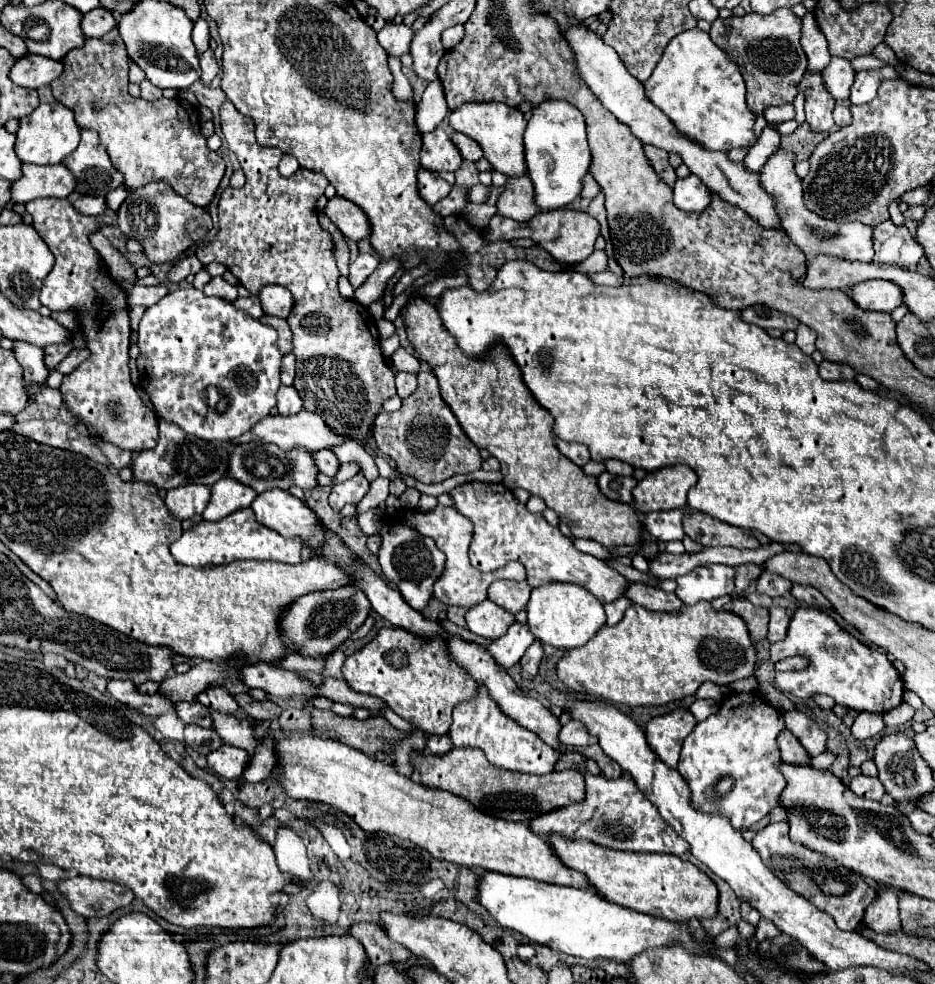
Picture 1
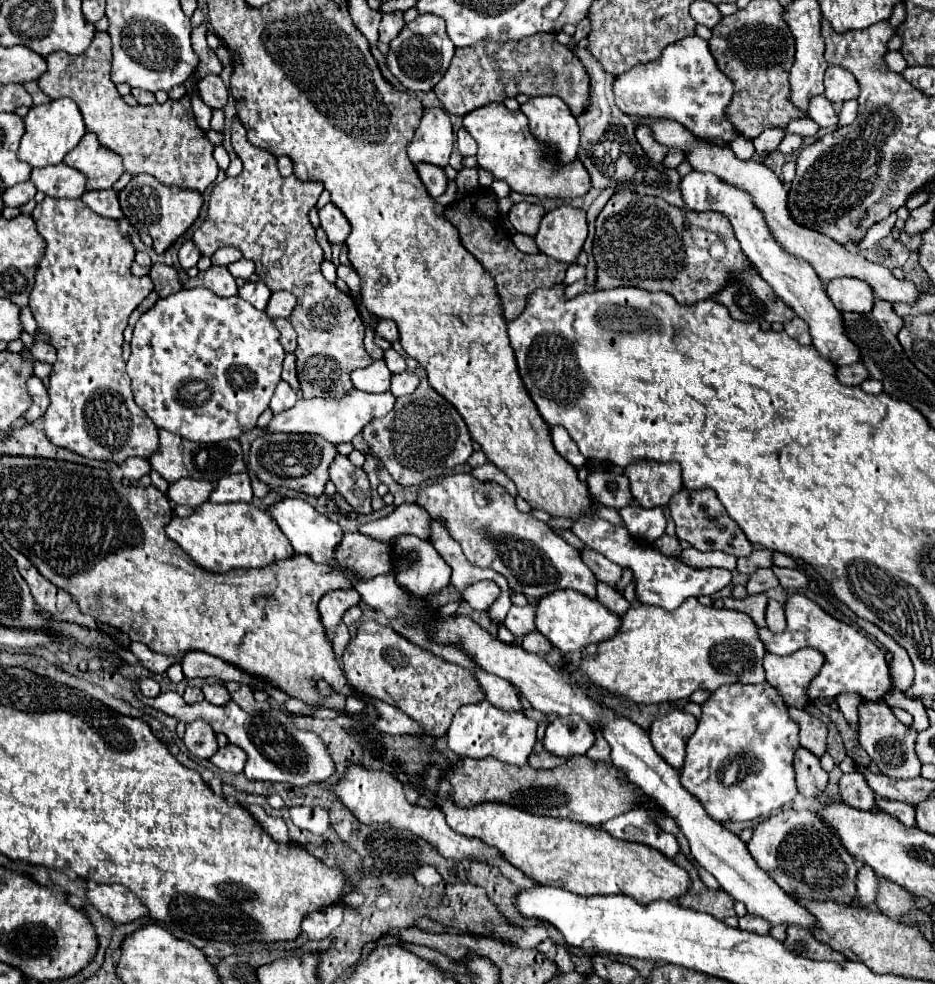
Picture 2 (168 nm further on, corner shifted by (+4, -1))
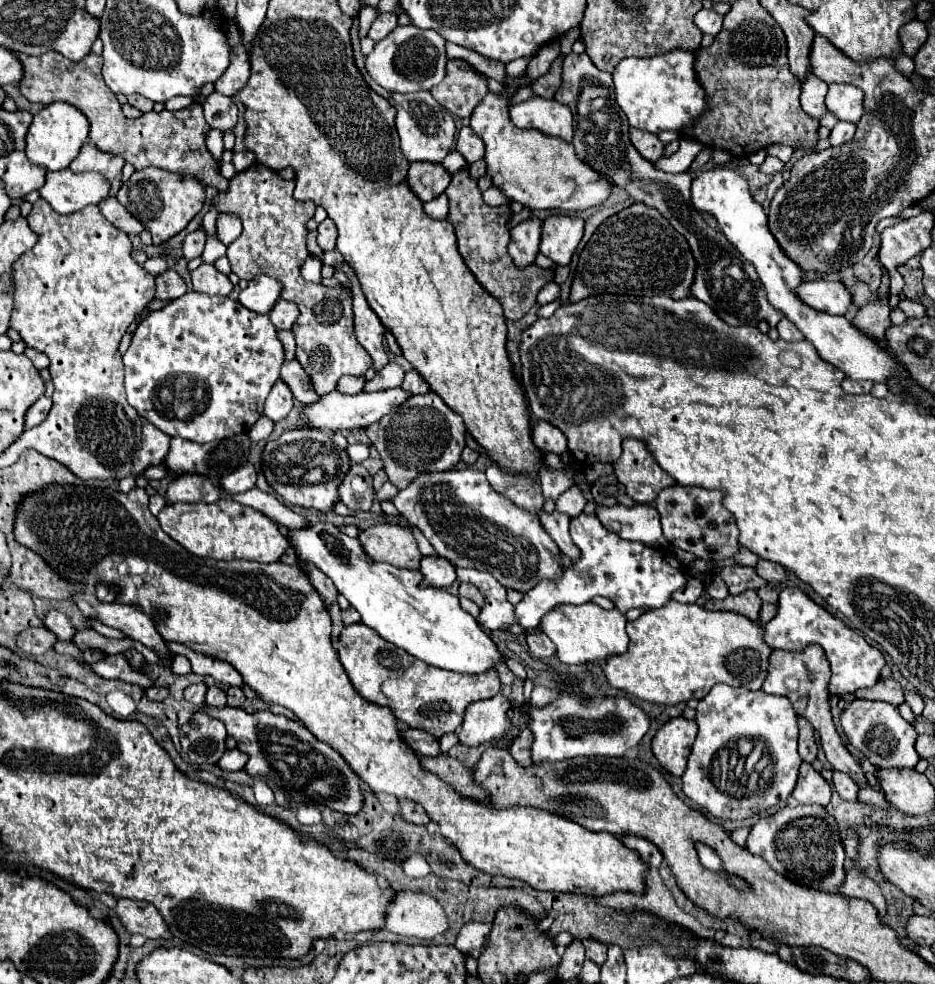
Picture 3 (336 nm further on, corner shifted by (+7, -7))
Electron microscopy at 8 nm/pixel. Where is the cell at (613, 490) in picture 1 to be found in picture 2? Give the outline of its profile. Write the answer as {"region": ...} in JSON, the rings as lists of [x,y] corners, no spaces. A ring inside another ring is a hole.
{"region":[[[595,471],[587,479],[589,493],[597,503],[603,503],[613,509],[623,509],[633,503],[629,491],[629,479],[611,471]]]}

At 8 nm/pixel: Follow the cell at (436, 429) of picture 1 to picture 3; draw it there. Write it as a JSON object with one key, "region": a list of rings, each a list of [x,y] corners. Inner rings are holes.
{"region":[[[436,393],[414,395],[406,403],[402,403],[392,413],[384,415],[378,425],[372,423],[366,427],[370,443],[378,449],[384,471],[392,485],[404,489],[412,479],[420,473],[430,471],[448,471],[454,469],[460,461],[460,453],[464,449],[466,427],[458,413],[454,413]]]}

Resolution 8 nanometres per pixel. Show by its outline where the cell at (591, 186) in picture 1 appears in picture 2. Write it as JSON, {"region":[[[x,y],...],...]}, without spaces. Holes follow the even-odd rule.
{"region":[[[489,103],[485,107],[479,107],[479,109],[463,115],[463,127],[471,133],[471,137],[479,145],[479,153],[477,153],[479,167],[483,167],[485,171],[493,173],[495,179],[507,181],[509,187],[513,191],[517,191],[517,193],[539,195],[539,197],[565,197],[565,199],[573,199],[573,197],[585,195],[591,189],[589,173],[581,165],[581,161],[573,161],[571,165],[557,167],[557,165],[553,165],[551,159],[547,159],[547,153],[543,151],[543,147],[529,133],[529,129],[527,129],[527,117],[521,111],[509,111],[503,103]]]}

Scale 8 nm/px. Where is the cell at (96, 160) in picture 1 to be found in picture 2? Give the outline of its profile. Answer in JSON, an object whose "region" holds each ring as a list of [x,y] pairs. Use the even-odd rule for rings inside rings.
{"region":[[[87,131],[79,145],[69,151],[63,159],[63,163],[71,165],[73,169],[79,169],[83,175],[87,175],[87,191],[97,189],[111,189],[113,183],[123,175],[123,163],[117,153],[111,153],[107,147],[103,147],[95,133]]]}

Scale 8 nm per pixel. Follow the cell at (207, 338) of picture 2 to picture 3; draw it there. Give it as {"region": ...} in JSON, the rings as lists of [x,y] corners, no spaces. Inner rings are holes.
{"region":[[[184,293],[182,297],[174,299],[172,303],[168,303],[164,309],[160,311],[152,311],[134,331],[132,343],[128,347],[128,351],[124,353],[124,367],[126,367],[126,395],[128,395],[128,403],[138,411],[140,417],[144,417],[148,423],[152,423],[154,427],[158,427],[162,433],[170,435],[170,437],[182,437],[194,443],[210,443],[214,439],[224,439],[224,437],[232,437],[236,433],[242,431],[250,431],[250,427],[258,421],[258,417],[262,415],[262,407],[264,401],[274,385],[274,381],[280,377],[280,367],[282,367],[282,343],[276,337],[276,329],[270,323],[268,315],[256,315],[252,311],[248,311],[242,303],[232,301],[230,297],[208,297],[204,293]]]}

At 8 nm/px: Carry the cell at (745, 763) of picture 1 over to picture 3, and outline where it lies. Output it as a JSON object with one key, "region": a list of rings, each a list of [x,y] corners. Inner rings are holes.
{"region":[[[716,685],[712,691],[700,699],[696,707],[696,723],[698,723],[698,737],[692,747],[692,755],[688,759],[686,773],[682,775],[682,791],[686,797],[690,797],[694,803],[698,803],[702,809],[706,809],[710,815],[718,819],[746,819],[756,813],[768,811],[770,807],[780,807],[786,803],[788,795],[792,793],[796,779],[798,779],[798,767],[802,763],[796,741],[798,741],[798,725],[796,725],[796,713],[792,709],[792,703],[788,703],[786,697],[768,695],[764,691],[750,691],[746,687],[730,687],[730,685]],[[744,737],[750,739],[750,749],[746,755],[740,753],[740,741]],[[760,749],[760,757],[750,763],[750,755]]]}

